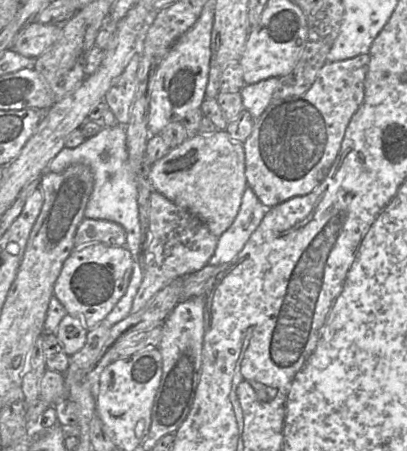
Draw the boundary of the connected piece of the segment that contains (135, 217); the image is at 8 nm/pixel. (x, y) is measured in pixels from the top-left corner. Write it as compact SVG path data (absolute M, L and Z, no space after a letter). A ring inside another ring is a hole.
M120 124L114 127L105 126L99 133L85 139L84 142L75 148L67 148L64 146L49 162L41 175L49 172L60 173L74 164L87 166L91 170L94 178L94 186L85 207L84 218L108 220L120 224L126 232L125 247L130 251L132 256L133 269L126 292L100 323L110 328L130 314L133 299L143 277L139 263L140 222L137 203L137 177L128 160L125 126ZM104 151L109 153L107 161L101 159L101 153Z

